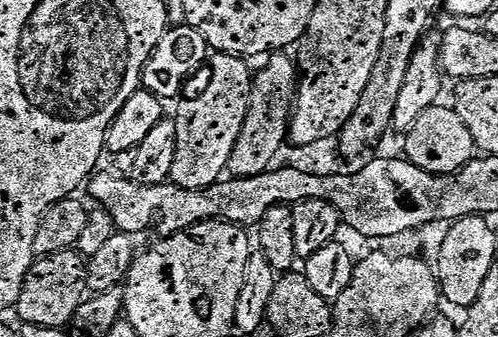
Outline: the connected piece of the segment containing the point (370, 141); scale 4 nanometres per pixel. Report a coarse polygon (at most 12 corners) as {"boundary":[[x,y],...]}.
{"boundary":[[385,22],[380,56],[337,135],[351,171],[374,161],[394,125],[414,34]]}

